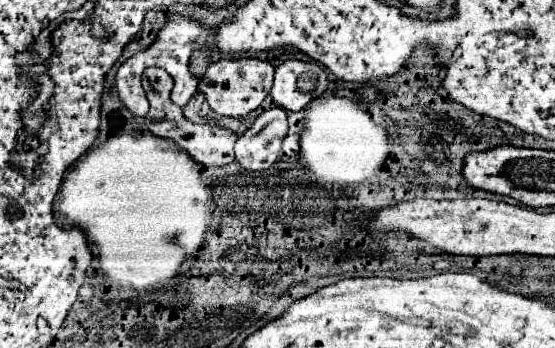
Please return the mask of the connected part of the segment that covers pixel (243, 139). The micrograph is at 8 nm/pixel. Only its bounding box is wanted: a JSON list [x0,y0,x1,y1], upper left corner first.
[235,107,285,171]

